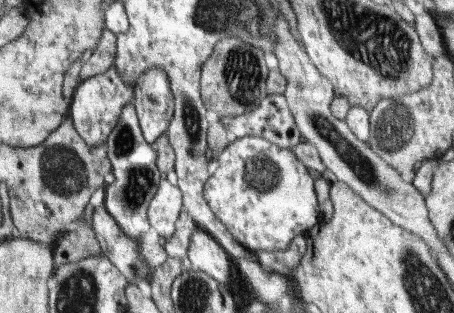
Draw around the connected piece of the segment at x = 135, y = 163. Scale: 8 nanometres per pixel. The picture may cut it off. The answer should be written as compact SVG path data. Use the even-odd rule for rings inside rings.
M133 101L124 104L122 113L105 143L111 170L115 173L115 182L105 186L105 209L127 237L139 240L152 228L147 220L147 213L149 204L157 193L161 174L156 166L157 153L142 135Z

